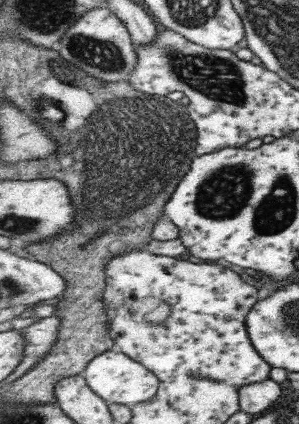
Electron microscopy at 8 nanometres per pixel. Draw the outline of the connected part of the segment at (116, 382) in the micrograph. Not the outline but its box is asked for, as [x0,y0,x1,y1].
[83,351,161,407]

